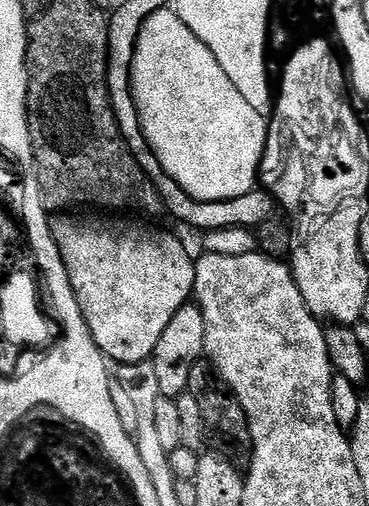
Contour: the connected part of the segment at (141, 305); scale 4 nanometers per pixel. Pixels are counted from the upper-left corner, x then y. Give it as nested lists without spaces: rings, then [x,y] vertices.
[[[53,215],[51,225],[54,240],[62,254],[70,286],[74,286],[78,306],[82,306],[86,326],[90,326],[90,334],[101,352],[117,365],[142,362],[151,357],[154,346],[158,346],[158,338],[162,338],[162,330],[170,326],[170,318],[174,318],[180,307],[193,299],[196,291],[196,260],[172,232],[147,228],[132,220],[124,221],[124,218],[103,220],[100,216],[103,215]]]

